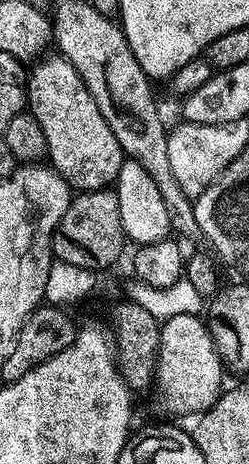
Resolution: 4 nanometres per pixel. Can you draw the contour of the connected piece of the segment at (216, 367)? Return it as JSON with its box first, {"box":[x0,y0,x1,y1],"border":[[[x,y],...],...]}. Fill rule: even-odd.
{"box":[155,314,223,412],"border":[[[175,314],[160,325],[161,341],[155,357],[155,388],[169,412],[206,412],[223,391],[223,365],[215,350],[208,323],[200,315]]]}

